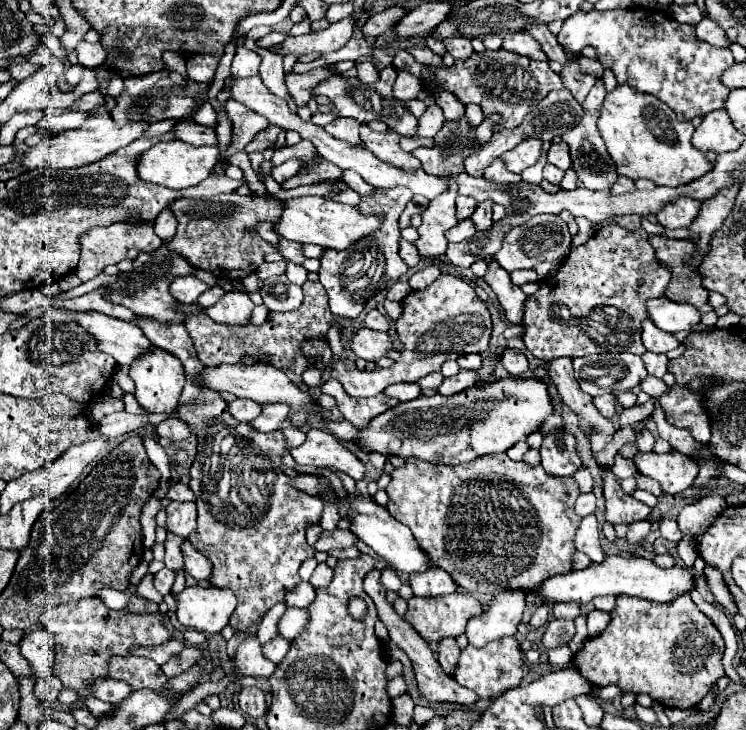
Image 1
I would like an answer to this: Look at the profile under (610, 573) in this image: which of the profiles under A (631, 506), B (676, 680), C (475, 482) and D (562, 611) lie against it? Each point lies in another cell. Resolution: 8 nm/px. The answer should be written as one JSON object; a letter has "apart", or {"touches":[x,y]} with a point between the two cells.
{"A":"apart","B":{"touches":[650,599]},"C":{"touches":[551,576]},"D":{"touches":[569,600]}}

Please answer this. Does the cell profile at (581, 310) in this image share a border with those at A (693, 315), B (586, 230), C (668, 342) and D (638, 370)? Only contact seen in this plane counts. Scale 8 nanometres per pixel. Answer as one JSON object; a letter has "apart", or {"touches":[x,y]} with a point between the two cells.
{"A":{"touches":[646,303]},"B":{"touches":[583,243]},"C":{"touches":[641,334]},"D":{"touches":[609,352]}}

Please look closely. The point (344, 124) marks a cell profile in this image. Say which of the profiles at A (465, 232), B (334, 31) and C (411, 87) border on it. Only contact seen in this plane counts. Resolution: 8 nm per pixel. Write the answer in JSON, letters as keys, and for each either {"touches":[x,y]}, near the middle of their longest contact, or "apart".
{"A":"apart","B":"apart","C":"apart"}

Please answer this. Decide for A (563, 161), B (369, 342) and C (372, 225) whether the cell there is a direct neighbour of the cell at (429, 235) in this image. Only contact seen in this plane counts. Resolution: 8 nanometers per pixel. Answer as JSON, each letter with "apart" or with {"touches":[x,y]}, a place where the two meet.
{"A":"apart","B":"apart","C":"apart"}

